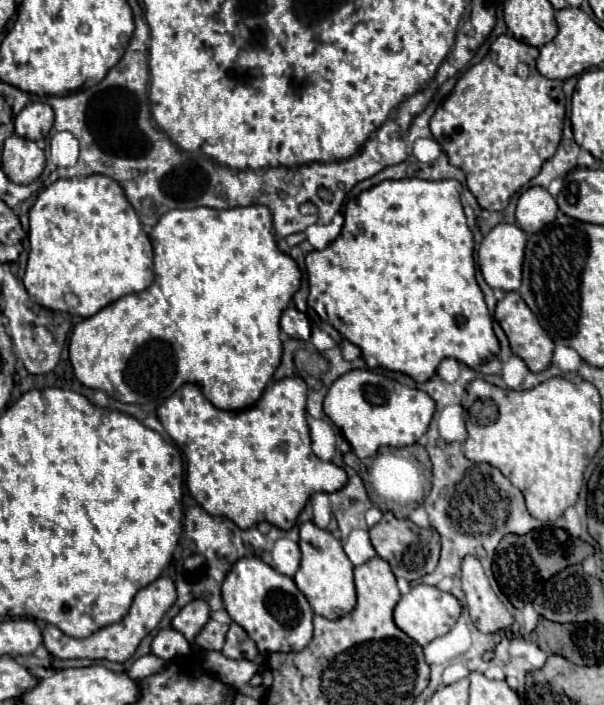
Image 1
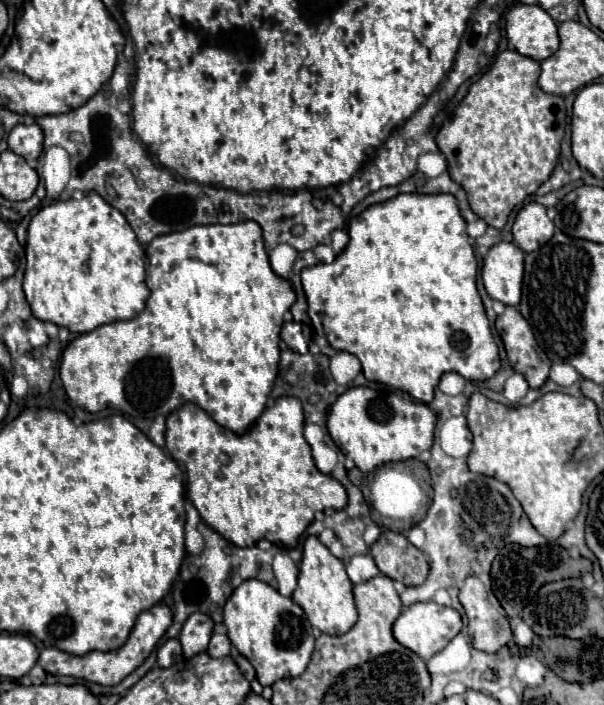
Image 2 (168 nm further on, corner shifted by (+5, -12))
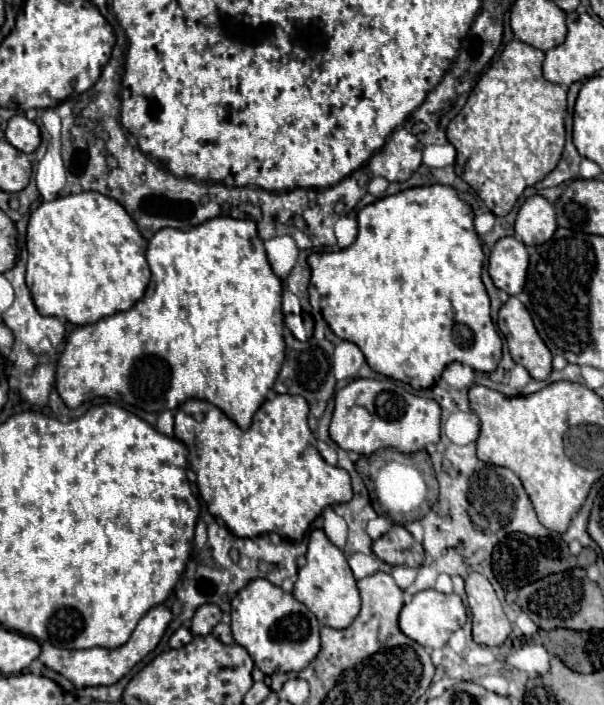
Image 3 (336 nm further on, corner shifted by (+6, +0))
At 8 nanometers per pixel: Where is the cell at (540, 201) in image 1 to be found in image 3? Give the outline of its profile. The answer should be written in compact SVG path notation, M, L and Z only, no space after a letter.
M538 194L530 196L518 210L514 228L516 228L516 236L526 246L548 242L556 232L556 214L552 204Z

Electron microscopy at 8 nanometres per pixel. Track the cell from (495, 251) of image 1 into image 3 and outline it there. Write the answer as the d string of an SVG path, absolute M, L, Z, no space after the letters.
M514 236L498 240L496 246L492 248L488 264L488 272L494 284L508 294L520 294L526 282L526 270L528 270L526 246Z

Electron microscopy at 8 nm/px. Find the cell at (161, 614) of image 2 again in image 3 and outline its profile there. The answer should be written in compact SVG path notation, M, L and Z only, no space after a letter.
M156 606L152 608L136 626L136 630L132 632L130 640L114 650L106 650L106 648L88 648L88 650L64 650L64 648L54 648L52 644L44 642L42 644L42 654L40 654L40 662L46 664L48 668L52 668L54 672L62 674L64 678L68 678L76 688L84 688L84 686L112 686L116 684L120 678L124 678L142 658L146 658L162 640L168 624L172 620L172 612L166 606Z

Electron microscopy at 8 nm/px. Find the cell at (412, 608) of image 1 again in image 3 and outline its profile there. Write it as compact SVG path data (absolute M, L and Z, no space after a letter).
M422 590L422 592L418 592L418 594L414 594L412 598L410 598L410 602L406 602L404 604L404 608L402 608L402 612L400 612L400 630L408 636L408 638L412 638L414 642L418 642L420 646L424 646L424 648L428 648L428 650L433 650L434 648L441 648L438 650L442 650L442 659L443 659L443 649L445 648L448 638L452 636L458 629L463 628L464 630L470 632L470 635L472 636L472 624L466 624L466 608L464 608L464 604L462 604L462 600L460 600L460 596L458 594L442 594L442 592L438 592L438 590Z

